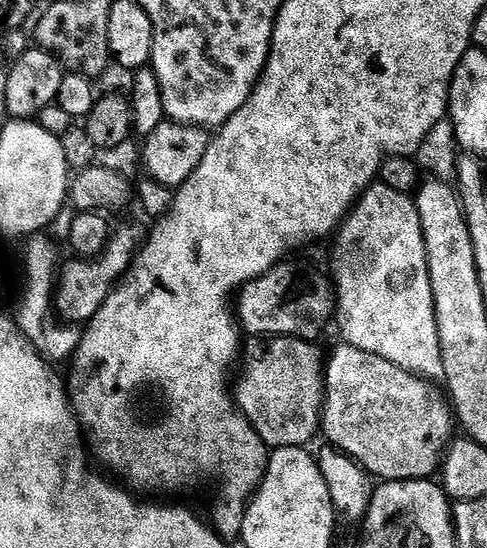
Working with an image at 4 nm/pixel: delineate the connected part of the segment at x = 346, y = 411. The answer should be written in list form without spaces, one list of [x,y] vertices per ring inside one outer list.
[[[343,342],[339,343],[338,346],[339,348],[331,356],[328,356],[324,364],[325,389],[324,399],[321,404],[320,432],[322,436],[326,435],[326,440],[330,443],[327,445],[333,446],[337,451],[346,453],[351,460],[357,460],[371,477],[377,478],[379,476],[377,479],[382,482],[388,480],[424,480],[433,477],[439,471],[443,457],[452,443],[452,437],[455,435],[455,433],[453,434],[454,428],[456,430],[455,413],[452,411],[447,397],[441,392],[442,397],[429,384],[429,379],[414,376],[408,370],[402,370],[400,366],[393,365],[392,362],[385,361],[384,358],[380,358],[376,354],[365,353],[364,350],[353,348],[352,345]]]

